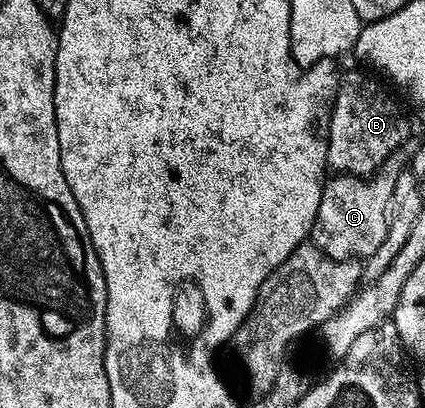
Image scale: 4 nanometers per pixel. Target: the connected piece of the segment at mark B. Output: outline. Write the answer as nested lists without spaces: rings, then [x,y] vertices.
[[[361,72],[340,77],[337,94],[333,97],[327,150],[327,164],[334,173],[369,178],[384,166],[392,152],[402,147],[401,143],[408,136],[409,124],[400,106],[371,77]]]

